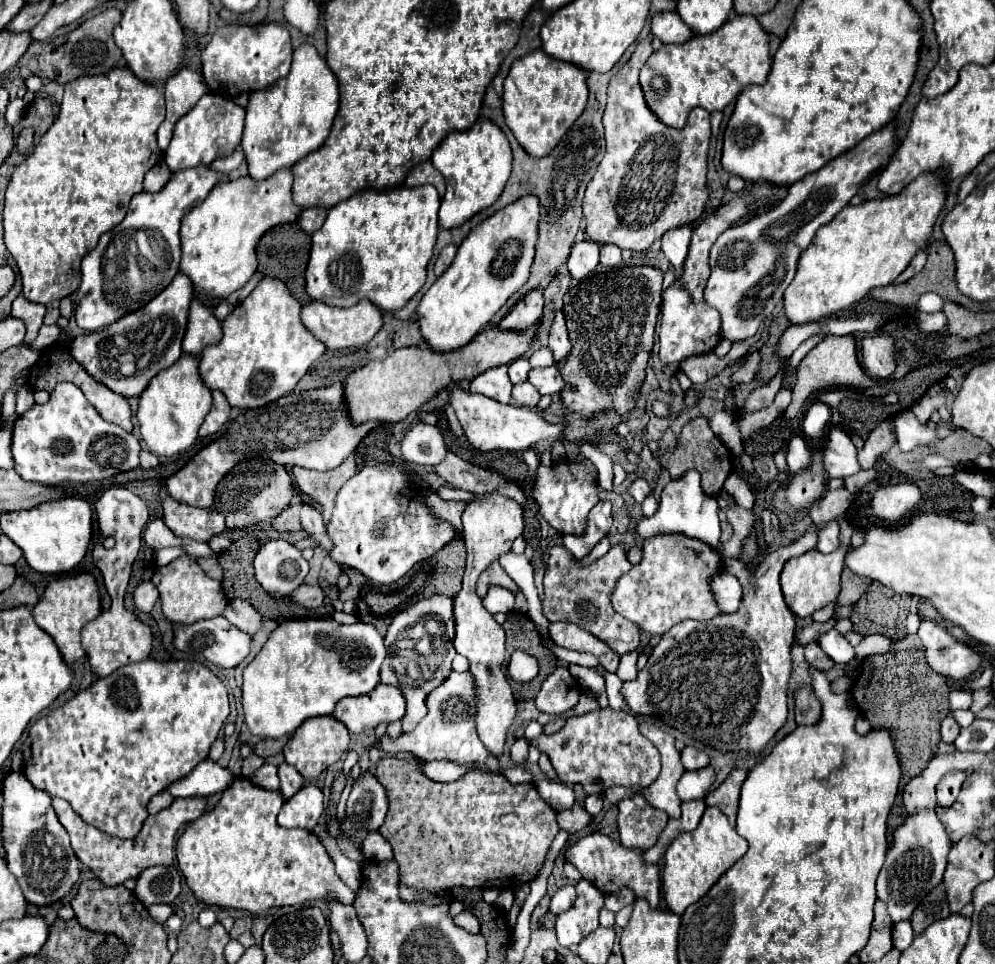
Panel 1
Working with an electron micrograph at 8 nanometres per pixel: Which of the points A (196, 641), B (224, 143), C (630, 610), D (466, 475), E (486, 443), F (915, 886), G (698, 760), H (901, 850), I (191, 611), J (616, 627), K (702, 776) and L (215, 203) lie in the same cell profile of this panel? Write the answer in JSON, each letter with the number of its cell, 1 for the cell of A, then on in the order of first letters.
{"A":1,"B":2,"C":3,"D":4,"E":5,"F":6,"G":7,"H":6,"I":8,"J":9,"K":10,"L":11}

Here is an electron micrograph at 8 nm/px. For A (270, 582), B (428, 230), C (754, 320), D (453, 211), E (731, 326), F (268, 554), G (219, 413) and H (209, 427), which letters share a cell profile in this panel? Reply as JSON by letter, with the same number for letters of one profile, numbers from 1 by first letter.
{"A":1,"B":2,"C":3,"D":4,"E":3,"F":1,"G":5,"H":5}

